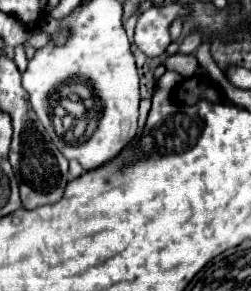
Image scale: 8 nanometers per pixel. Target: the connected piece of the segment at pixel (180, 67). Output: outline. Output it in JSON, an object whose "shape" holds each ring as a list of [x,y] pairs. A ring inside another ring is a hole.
{"shape":[[[176,53],[176,55],[166,57],[164,67],[166,67],[168,71],[176,71],[176,73],[180,73],[184,79],[188,79],[188,77],[192,77],[192,75],[198,71],[198,61],[196,61],[194,55],[180,55],[180,53]]]}

